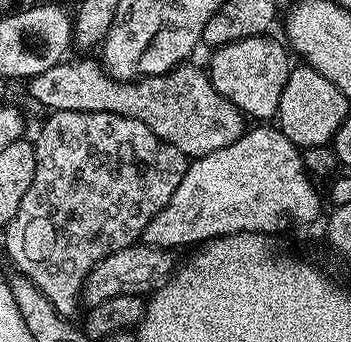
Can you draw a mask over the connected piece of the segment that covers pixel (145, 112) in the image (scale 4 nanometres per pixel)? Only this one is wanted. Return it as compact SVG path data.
M94 60L60 61L58 66L52 66L43 74L29 79L27 83L29 94L49 111L55 112L86 112L86 113L112 113L122 117L134 117L141 121L160 140L175 146L189 159L196 159L222 150L222 146L230 146L230 142L239 140L246 131L246 117L222 94L214 90L212 80L203 67L192 66L190 62L180 64L164 75L139 77L133 81L122 81L117 77L105 74L101 66Z

